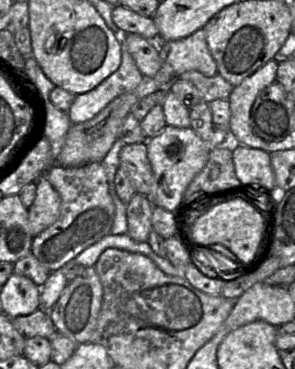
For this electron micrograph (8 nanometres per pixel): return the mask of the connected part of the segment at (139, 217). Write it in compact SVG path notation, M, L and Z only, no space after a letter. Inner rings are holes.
M135 193L127 204L127 234L136 242L147 242L152 230L151 217L154 205L151 200Z

